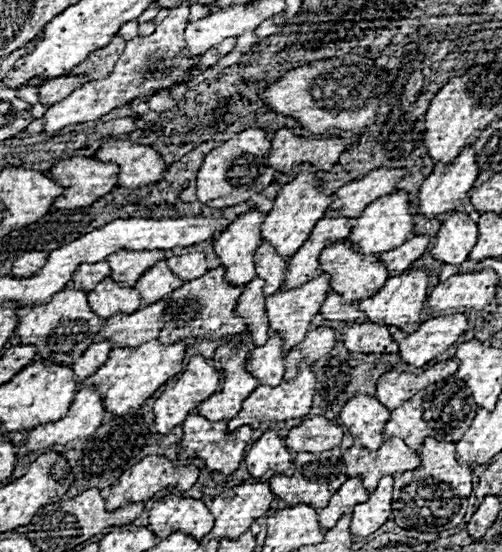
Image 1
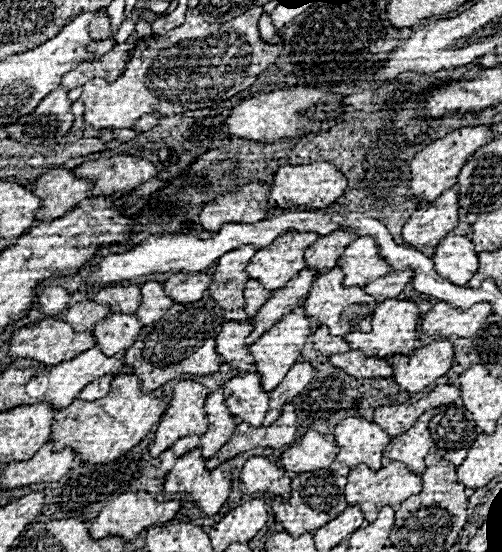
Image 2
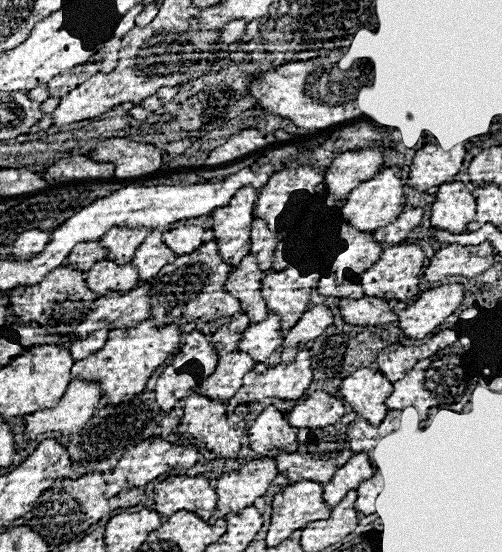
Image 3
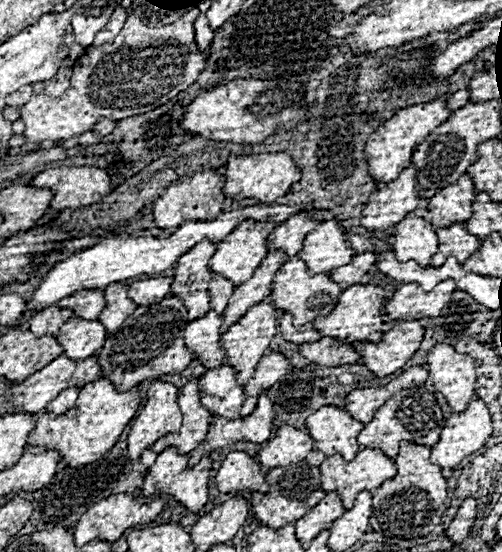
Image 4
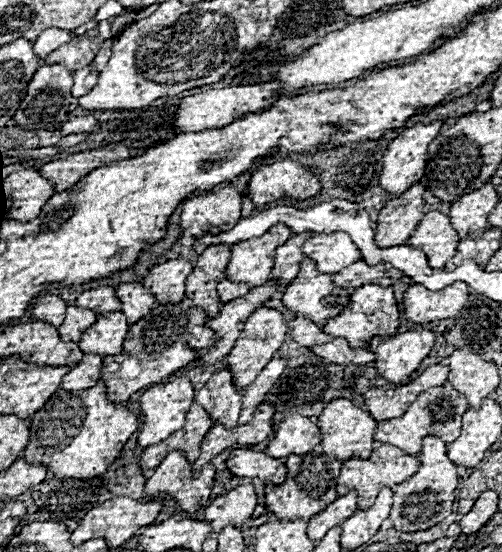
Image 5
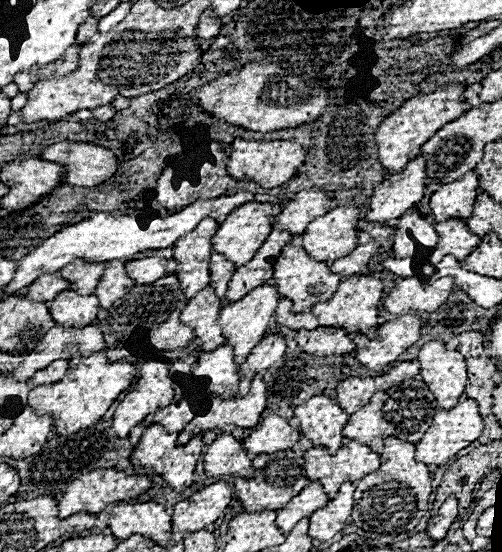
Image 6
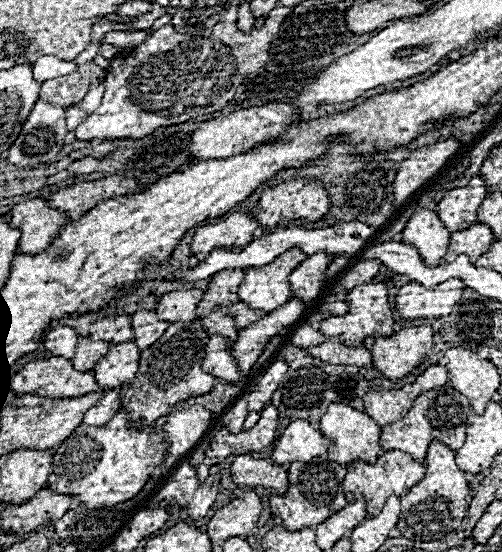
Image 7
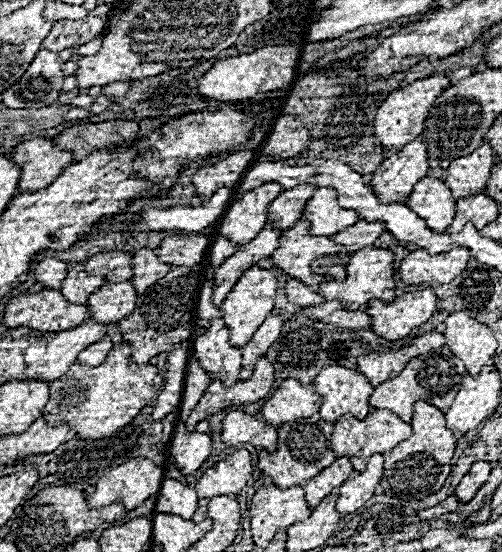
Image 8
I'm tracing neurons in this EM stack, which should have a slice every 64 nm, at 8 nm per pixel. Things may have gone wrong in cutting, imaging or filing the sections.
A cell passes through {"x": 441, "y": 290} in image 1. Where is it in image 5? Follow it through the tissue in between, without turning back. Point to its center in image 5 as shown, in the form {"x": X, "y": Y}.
{"x": 420, "y": 306}

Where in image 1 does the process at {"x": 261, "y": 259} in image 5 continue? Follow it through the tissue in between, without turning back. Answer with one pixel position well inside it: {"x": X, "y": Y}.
{"x": 300, "y": 204}

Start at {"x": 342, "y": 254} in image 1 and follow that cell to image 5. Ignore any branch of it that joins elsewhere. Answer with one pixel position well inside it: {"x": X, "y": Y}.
{"x": 312, "y": 296}

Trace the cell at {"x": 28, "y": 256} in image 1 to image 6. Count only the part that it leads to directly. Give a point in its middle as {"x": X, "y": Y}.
{"x": 0, "y": 272}

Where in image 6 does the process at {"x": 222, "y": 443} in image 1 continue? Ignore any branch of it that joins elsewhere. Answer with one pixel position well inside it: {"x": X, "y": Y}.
{"x": 157, "y": 449}

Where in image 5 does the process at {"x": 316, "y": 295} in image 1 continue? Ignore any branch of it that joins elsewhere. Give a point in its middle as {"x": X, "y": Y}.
{"x": 264, "y": 333}

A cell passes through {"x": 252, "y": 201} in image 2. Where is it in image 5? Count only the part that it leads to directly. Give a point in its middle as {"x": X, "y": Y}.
{"x": 221, "y": 212}

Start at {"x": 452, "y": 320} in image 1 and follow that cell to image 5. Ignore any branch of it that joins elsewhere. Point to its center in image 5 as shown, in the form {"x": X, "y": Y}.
{"x": 396, "y": 358}

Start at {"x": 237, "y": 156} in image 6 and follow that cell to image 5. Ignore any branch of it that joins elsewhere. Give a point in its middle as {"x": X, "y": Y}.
{"x": 284, "y": 180}

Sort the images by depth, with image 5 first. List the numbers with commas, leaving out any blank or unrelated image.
5, 7, 8, 2, 4, 6, 3, 1

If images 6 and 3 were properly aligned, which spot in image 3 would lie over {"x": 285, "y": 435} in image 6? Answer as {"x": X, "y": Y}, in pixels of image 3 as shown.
{"x": 327, "y": 409}

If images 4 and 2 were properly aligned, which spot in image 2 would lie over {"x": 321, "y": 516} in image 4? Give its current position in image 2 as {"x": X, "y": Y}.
{"x": 342, "y": 525}

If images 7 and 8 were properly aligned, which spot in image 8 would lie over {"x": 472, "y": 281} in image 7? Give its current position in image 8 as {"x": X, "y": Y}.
{"x": 476, "y": 252}

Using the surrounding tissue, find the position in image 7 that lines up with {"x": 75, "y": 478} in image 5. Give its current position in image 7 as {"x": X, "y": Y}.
{"x": 96, "y": 514}

